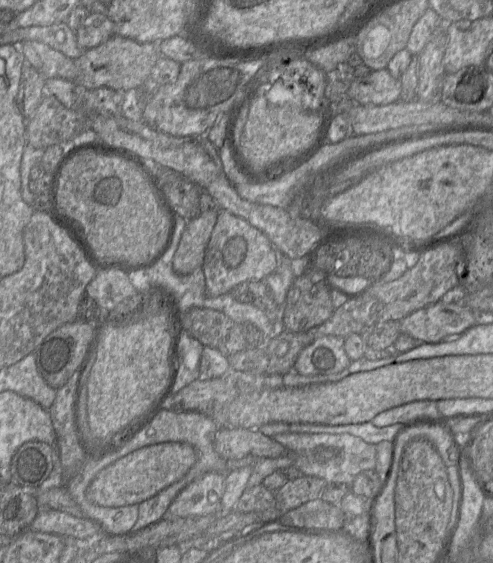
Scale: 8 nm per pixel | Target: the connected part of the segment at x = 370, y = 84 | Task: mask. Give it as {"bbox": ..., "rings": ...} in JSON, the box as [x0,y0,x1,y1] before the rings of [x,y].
{"bbox":[348,69,401,105],"rings":[[[387,69],[372,71],[364,78],[354,78],[351,81],[348,96],[355,104],[388,105],[400,100],[401,81],[394,78]]]}

